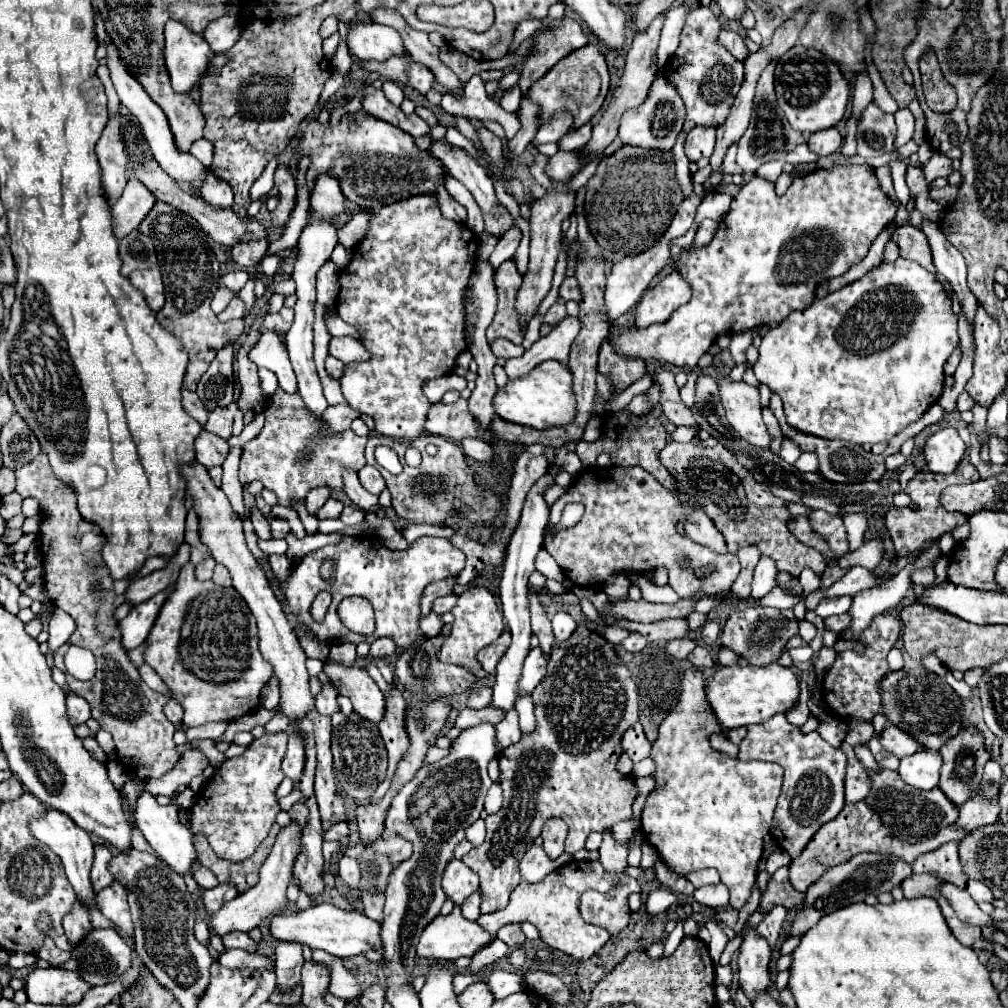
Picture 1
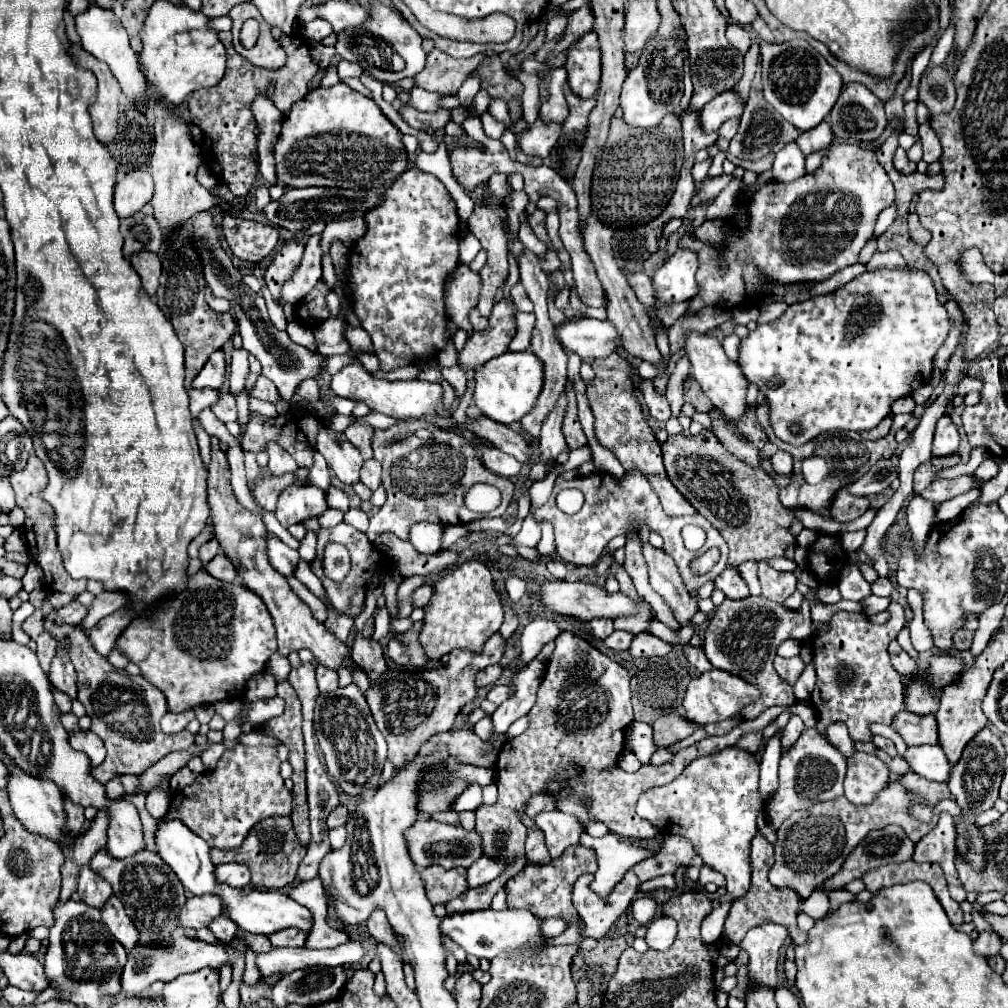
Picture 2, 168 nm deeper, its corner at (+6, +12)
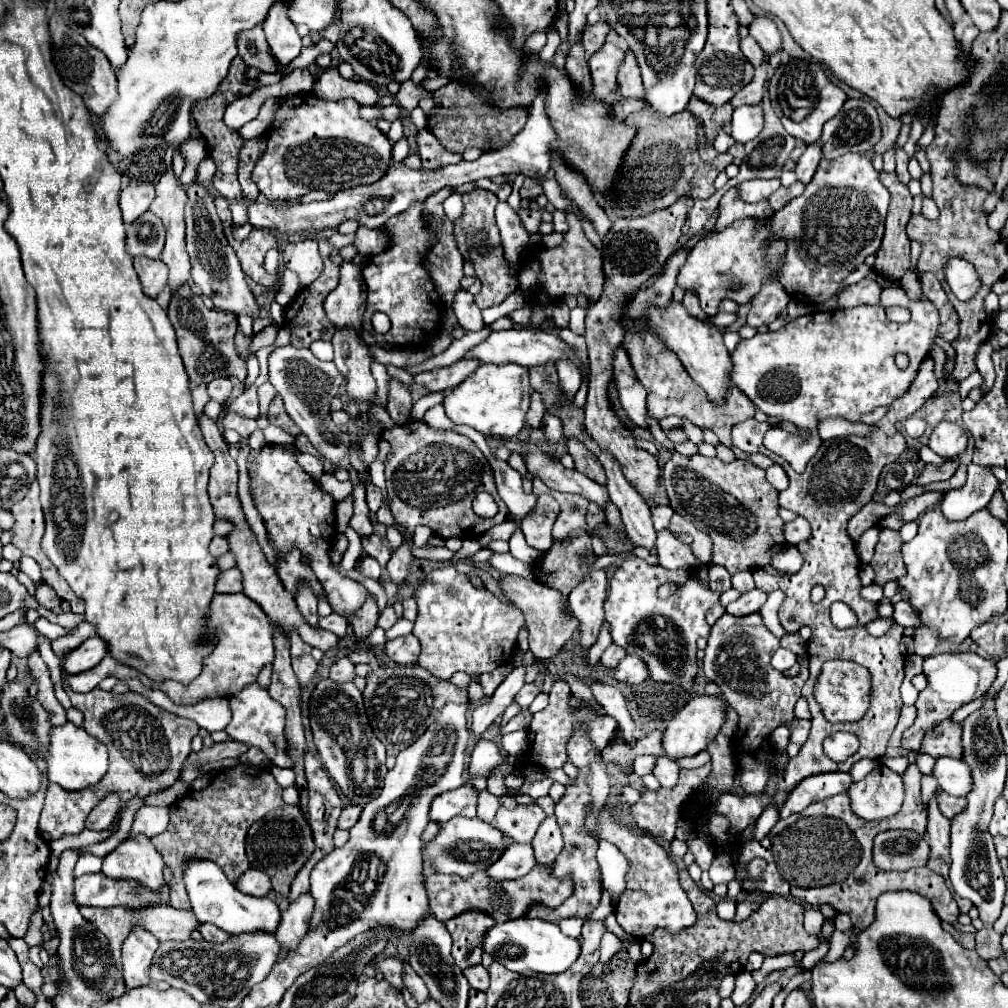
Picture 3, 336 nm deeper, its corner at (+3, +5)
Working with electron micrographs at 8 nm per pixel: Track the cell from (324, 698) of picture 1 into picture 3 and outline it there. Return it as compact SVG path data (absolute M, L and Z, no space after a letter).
M347 657L339 659L337 663L331 665L329 679L333 679L335 683L347 683L347 681L353 681L353 679L355 679L355 665L353 665Z

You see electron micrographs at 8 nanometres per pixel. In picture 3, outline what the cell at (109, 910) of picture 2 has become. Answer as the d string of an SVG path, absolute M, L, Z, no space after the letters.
M133 925L129 935L123 939L123 947L121 947L123 975L129 987L141 987L149 983L147 967L151 965L151 957L157 947L159 941L149 931Z

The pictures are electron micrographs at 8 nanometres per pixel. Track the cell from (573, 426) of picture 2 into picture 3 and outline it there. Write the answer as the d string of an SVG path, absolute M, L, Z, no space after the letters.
M575 437L567 439L567 451L575 461L575 469L585 473L589 479L597 481L597 483L605 483L605 469L603 465L597 461L597 457Z

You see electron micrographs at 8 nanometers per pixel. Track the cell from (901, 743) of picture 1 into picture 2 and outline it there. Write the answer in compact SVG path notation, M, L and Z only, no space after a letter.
M904 710L894 718L894 728L908 746L938 744L938 724L932 714L920 716Z

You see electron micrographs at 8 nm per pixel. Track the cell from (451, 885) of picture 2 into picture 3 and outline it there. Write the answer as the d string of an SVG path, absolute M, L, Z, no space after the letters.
M535 867L529 875L525 875L521 879L501 881L501 883L489 879L485 873L475 873L469 879L433 873L427 877L425 887L427 887L427 897L429 897L429 907L441 923L451 917L457 917L469 909L481 909L485 913L491 913L497 921L509 921L509 919L523 917L525 909L529 909L527 905L543 903L547 907L557 907L573 893L573 881L569 881L569 877L555 879L543 867Z

